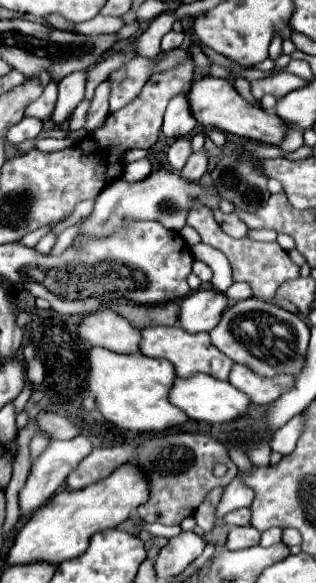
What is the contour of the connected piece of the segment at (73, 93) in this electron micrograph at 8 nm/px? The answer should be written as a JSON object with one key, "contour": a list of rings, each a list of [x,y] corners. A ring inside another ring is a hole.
{"contour":[[[84,72],[68,74],[58,82],[58,100],[56,100],[56,108],[52,112],[54,124],[60,126],[70,118],[70,114],[76,110],[78,102],[84,98],[84,86],[86,86]]]}

